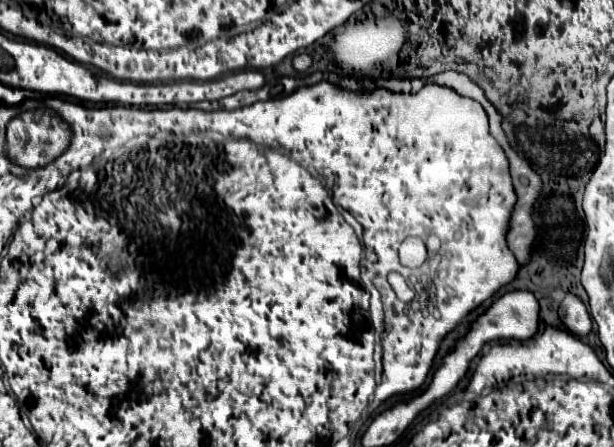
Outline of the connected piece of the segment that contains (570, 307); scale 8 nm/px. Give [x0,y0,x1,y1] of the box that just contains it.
[558,293,592,335]

